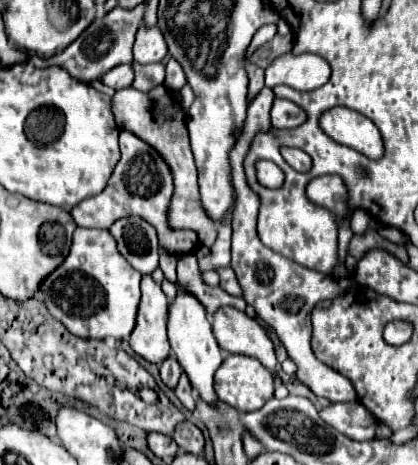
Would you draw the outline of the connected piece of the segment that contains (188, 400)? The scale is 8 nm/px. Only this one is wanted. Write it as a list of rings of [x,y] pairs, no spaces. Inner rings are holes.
[[[183,374],[181,376],[181,380],[179,380],[179,384],[177,384],[177,388],[175,388],[175,394],[177,394],[177,398],[181,400],[181,404],[187,408],[187,410],[195,410],[195,396],[193,396],[193,390],[191,390],[191,384],[187,382],[187,376]]]

